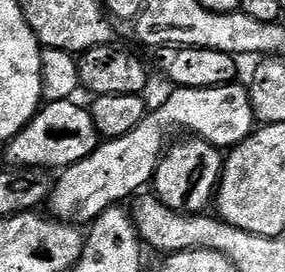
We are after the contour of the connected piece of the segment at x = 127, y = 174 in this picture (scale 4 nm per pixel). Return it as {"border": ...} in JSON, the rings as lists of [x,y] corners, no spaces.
{"border":[[[230,84],[227,86],[212,86],[211,88],[187,88],[186,86],[174,89],[172,92],[173,95],[162,104],[158,110],[150,109],[146,113],[145,119],[139,124],[139,128],[135,128],[135,132],[127,132],[127,136],[122,138],[111,138],[105,141],[102,141],[95,152],[91,152],[91,156],[87,156],[83,160],[79,160],[73,166],[68,166],[66,170],[60,171],[59,177],[53,183],[53,195],[49,197],[47,203],[48,209],[53,209],[52,215],[58,221],[68,222],[70,224],[91,224],[95,221],[98,216],[100,216],[108,206],[116,206],[118,204],[124,203],[126,200],[124,198],[129,197],[131,194],[136,195],[138,192],[136,190],[141,190],[144,186],[148,187],[153,181],[153,174],[157,170],[158,164],[161,162],[161,155],[165,153],[167,149],[167,141],[165,142],[165,137],[168,136],[169,130],[189,130],[190,135],[202,138],[204,142],[210,142],[212,146],[218,148],[232,148],[241,143],[244,138],[249,137],[255,129],[255,119],[253,116],[253,109],[251,108],[251,100],[249,99],[249,91],[244,85],[237,86],[238,84]]]}

